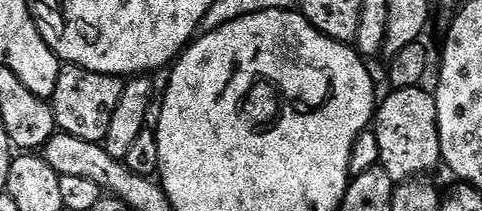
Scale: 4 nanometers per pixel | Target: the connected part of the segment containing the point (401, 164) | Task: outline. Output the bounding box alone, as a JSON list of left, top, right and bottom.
[373,86,443,182]

